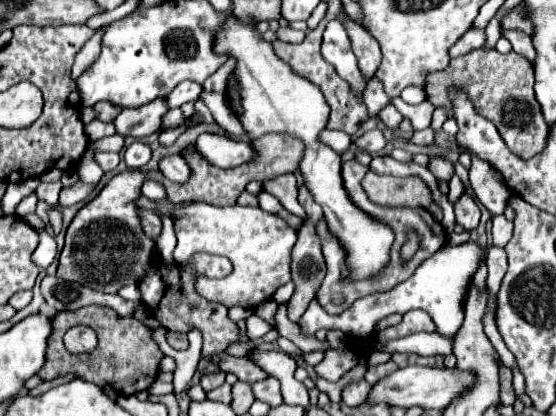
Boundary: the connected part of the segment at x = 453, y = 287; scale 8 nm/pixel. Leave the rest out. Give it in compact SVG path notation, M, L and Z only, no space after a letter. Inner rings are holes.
M463 243L463 245L455 245L455 247L443 245L435 255L425 259L407 281L399 283L395 289L391 289L387 293L375 293L375 295L361 297L340 315L325 313L321 309L321 305L317 301L313 301L297 325L301 327L303 335L315 335L319 329L327 329L327 331L335 329L349 337L366 339L373 333L375 323L379 319L395 313L407 313L411 309L423 309L431 315L431 319L437 327L437 333L451 339L451 337L455 337L455 331L463 323L463 293L467 291L467 285L469 285L471 277L475 275L483 253L485 253L485 249L479 249L475 243ZM337 317L347 321L347 325L337 325Z

